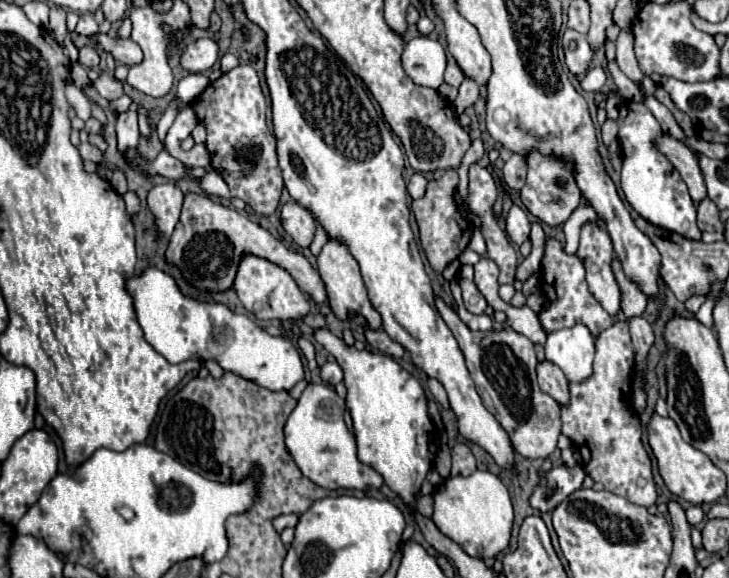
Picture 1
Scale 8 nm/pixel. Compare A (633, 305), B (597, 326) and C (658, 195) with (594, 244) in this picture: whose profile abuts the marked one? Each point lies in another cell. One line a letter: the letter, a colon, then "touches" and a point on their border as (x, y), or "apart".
A: touches (616, 282)
B: touches (589, 288)
C: apart

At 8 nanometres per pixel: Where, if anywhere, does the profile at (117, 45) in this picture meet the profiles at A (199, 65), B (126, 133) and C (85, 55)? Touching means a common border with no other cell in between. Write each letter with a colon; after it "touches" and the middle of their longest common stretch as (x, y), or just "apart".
A: apart
B: apart
C: touches (87, 46)

